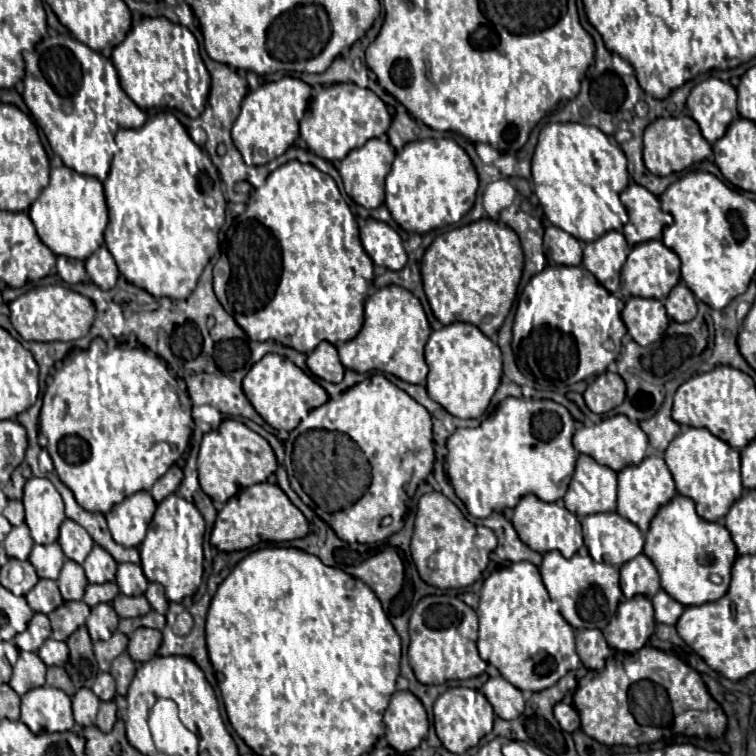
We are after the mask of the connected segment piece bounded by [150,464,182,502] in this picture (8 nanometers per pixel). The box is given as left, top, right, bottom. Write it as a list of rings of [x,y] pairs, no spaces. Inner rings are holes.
[[[174,464],[174,466],[168,468],[168,472],[164,474],[164,478],[158,478],[158,480],[156,480],[156,484],[152,486],[150,494],[152,494],[152,498],[154,498],[156,502],[160,502],[160,500],[164,500],[168,494],[174,494],[174,492],[178,490],[180,482],[182,482],[182,468]]]

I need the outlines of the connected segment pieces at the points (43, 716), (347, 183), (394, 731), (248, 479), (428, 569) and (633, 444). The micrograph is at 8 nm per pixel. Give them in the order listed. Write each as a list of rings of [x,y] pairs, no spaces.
[[[38,686],[22,696],[20,720],[34,732],[66,732],[72,730],[74,718],[70,696],[52,686]]]
[[[372,138],[364,146],[348,152],[348,156],[340,162],[340,168],[338,168],[346,194],[364,208],[378,208],[384,202],[384,180],[390,172],[394,156],[396,156],[396,150],[388,140],[382,140],[382,138]]]
[[[394,692],[383,714],[385,738],[394,750],[414,750],[428,734],[428,716],[424,704],[410,692]]]
[[[224,420],[216,430],[204,434],[198,454],[198,478],[202,490],[218,502],[226,502],[240,488],[264,482],[276,472],[276,456],[270,444],[238,420]]]
[[[430,492],[420,498],[410,550],[420,578],[426,584],[444,590],[472,586],[488,566],[490,553],[496,548],[496,544],[498,540],[492,530],[466,520],[458,506],[442,492]]]
[[[616,414],[616,416],[608,416],[598,424],[580,428],[574,432],[574,448],[582,454],[592,456],[598,464],[604,464],[612,470],[622,470],[624,466],[630,464],[638,464],[644,456],[646,456],[646,448],[648,448],[648,436],[640,430],[638,424],[634,424],[628,416],[624,414]]]

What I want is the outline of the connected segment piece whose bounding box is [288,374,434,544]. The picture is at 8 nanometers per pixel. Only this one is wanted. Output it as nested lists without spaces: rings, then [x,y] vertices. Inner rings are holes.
[[[372,374],[364,382],[346,390],[338,400],[328,400],[322,406],[318,406],[316,410],[310,410],[308,416],[298,424],[298,428],[294,432],[290,432],[288,440],[294,442],[294,438],[298,434],[312,430],[312,428],[326,428],[326,430],[338,430],[338,432],[348,434],[362,448],[362,452],[368,458],[370,468],[372,468],[372,484],[370,484],[368,492],[354,506],[331,514],[331,520],[327,524],[332,526],[336,536],[344,542],[369,544],[386,540],[390,534],[398,532],[402,528],[402,518],[406,514],[406,508],[408,508],[418,484],[430,474],[432,464],[434,464],[432,420],[430,420],[428,410],[424,410],[424,406],[420,406],[412,396],[404,394],[404,390],[400,390],[396,384],[392,384],[386,376]],[[384,516],[392,518],[390,526],[382,526]]]

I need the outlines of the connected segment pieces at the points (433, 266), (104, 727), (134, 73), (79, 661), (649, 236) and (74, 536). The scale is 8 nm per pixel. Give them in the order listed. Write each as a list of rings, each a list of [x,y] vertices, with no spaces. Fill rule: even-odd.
[[[492,218],[438,236],[422,257],[422,280],[434,316],[442,324],[468,322],[494,336],[518,292],[524,256],[516,232]]]
[[[108,700],[108,702],[102,702],[100,704],[100,710],[98,710],[98,718],[96,718],[96,726],[102,730],[102,732],[108,732],[112,730],[114,722],[116,722],[116,702],[114,700]]]
[[[142,18],[132,26],[126,40],[112,52],[112,62],[118,70],[120,84],[124,92],[140,108],[174,108],[186,110],[188,116],[196,118],[204,111],[211,85],[211,77],[199,54],[199,44],[195,36],[184,26],[168,22],[168,18]]]
[[[80,626],[80,630],[76,630],[66,640],[66,644],[70,648],[70,658],[66,664],[66,672],[70,680],[74,682],[76,688],[90,688],[98,674],[98,666],[94,660],[92,640],[86,626]]]
[[[630,182],[622,190],[620,200],[624,202],[630,216],[628,224],[622,230],[630,246],[662,238],[662,228],[666,226],[666,214],[660,210],[660,200],[652,192],[648,192],[644,186],[636,182]]]
[[[66,518],[60,526],[60,538],[58,538],[58,544],[62,546],[64,554],[82,564],[84,558],[88,556],[88,552],[92,550],[94,542],[92,542],[92,536],[82,528],[82,526],[76,526],[76,522],[72,522],[70,518]]]

